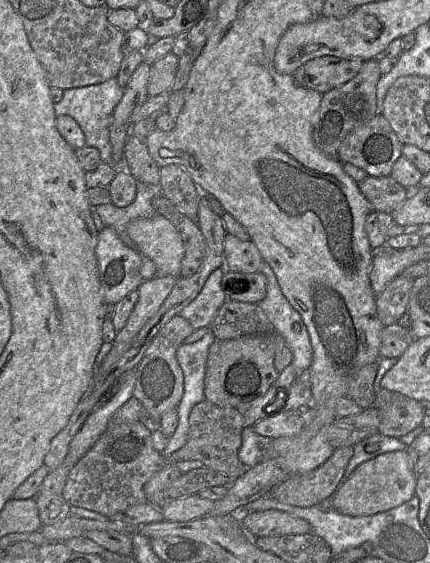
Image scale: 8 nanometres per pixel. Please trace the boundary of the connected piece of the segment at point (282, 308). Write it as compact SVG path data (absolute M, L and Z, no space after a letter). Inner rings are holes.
M262 260L261 272L267 278L266 296L257 305L264 311L292 352L292 363L298 371L310 368L312 363L312 345L301 315L296 311L277 281L271 266Z

